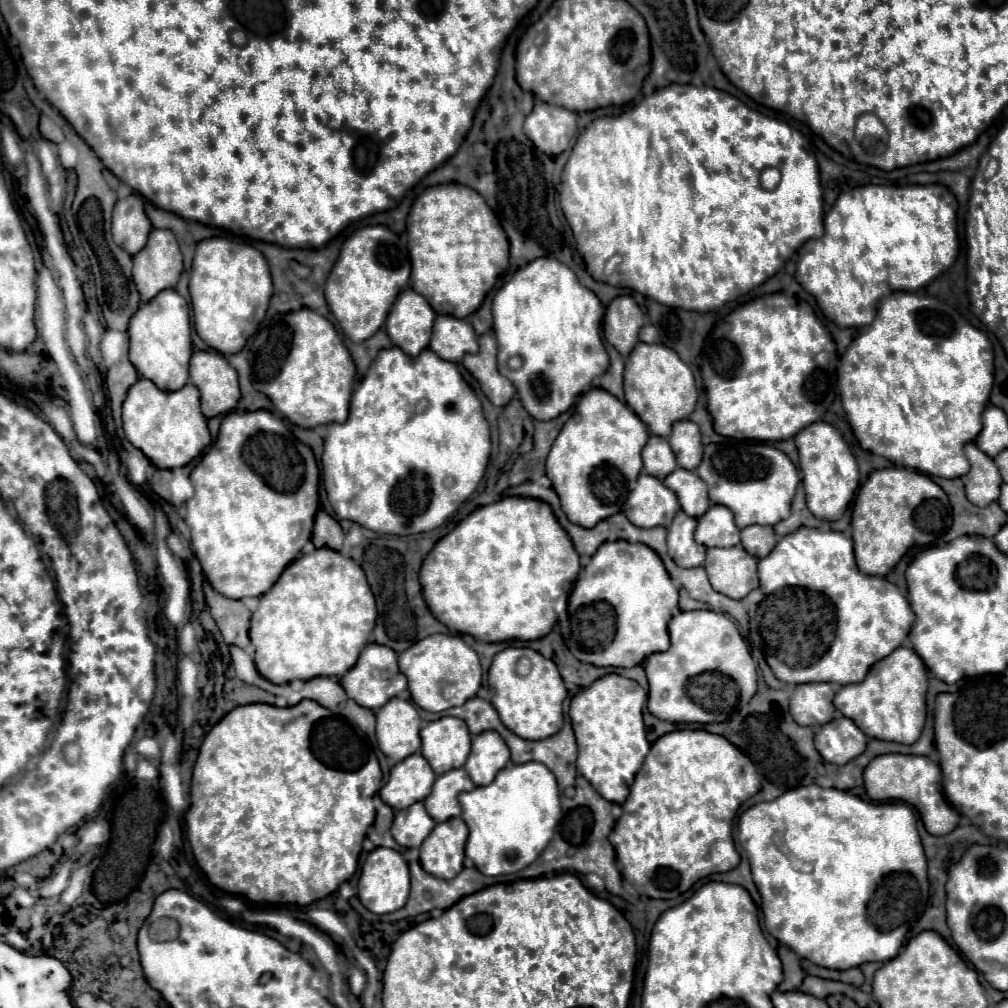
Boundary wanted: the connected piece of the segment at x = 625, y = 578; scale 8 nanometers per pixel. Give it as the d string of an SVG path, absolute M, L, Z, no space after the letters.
M607 541L599 547L599 551L591 557L591 563L581 569L579 579L569 595L567 609L573 614L579 608L597 601L601 601L601 605L605 607L605 621L615 621L617 613L617 633L615 639L611 639L611 645L587 639L581 641L579 637L579 645L583 651L573 649L573 655L579 661L597 667L635 667L641 665L651 653L661 653L669 649L667 623L671 619L671 609L677 607L677 589L673 587L671 577L667 575L659 555L647 545Z

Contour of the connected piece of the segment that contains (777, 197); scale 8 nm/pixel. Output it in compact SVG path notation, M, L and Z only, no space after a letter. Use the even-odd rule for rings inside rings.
M669 85L655 91L651 97L644 97L641 103L629 107L615 117L595 119L579 135L569 155L569 161L563 169L557 191L563 215L569 227L573 229L577 251L581 253L587 271L591 273L593 279L605 281L613 286L629 287L649 299L685 311L699 311L699 313L715 311L723 307L723 303L735 301L737 297L757 289L761 283L765 283L765 279L773 277L805 241L823 235L823 193L819 183L819 169L817 169L817 159L805 149L803 135L797 129L789 127L787 123L767 117L755 109L749 109L737 97L711 87ZM767 167L777 167L781 171L781 181L773 191L759 187L759 175Z

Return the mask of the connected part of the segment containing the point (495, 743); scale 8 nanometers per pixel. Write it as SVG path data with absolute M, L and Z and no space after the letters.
M483 731L473 737L471 755L465 763L465 771L475 785L491 783L507 763L509 751L501 735L495 735L495 731Z

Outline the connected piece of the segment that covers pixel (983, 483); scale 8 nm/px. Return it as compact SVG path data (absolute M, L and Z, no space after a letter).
M967 443L965 455L971 463L971 471L963 477L967 499L975 503L977 507L985 507L999 499L999 487L1001 487L1001 475L995 467L993 459L983 455L975 443Z

